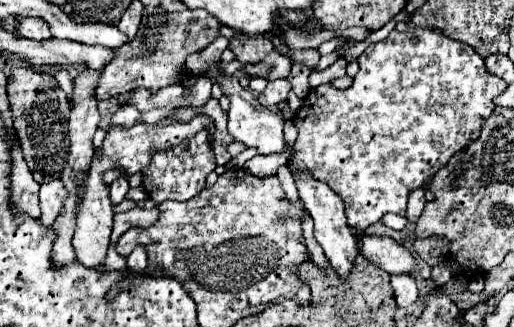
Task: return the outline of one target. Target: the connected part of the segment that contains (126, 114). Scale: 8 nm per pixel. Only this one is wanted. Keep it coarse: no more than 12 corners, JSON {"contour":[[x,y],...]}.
{"contour":[[134,105],[120,107],[110,127],[134,127],[142,113]]}

